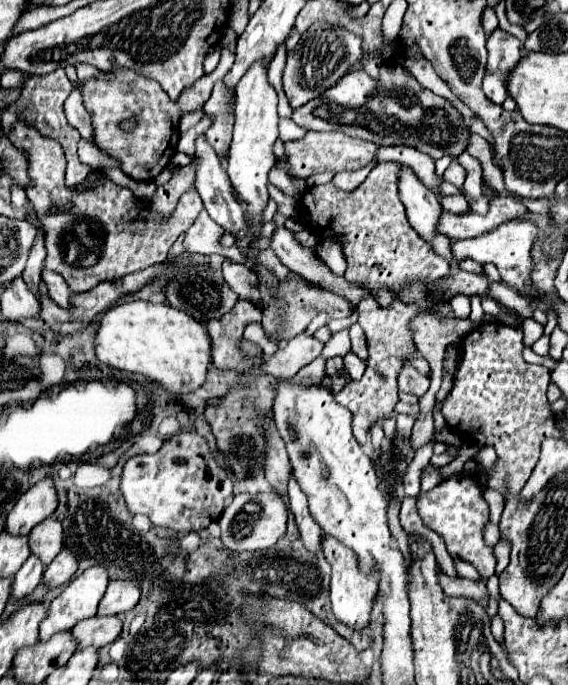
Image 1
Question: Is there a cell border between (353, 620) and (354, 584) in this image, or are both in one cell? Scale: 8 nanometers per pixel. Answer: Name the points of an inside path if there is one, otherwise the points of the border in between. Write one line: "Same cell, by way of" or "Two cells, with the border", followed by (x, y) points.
Same cell, by way of (352, 602)

